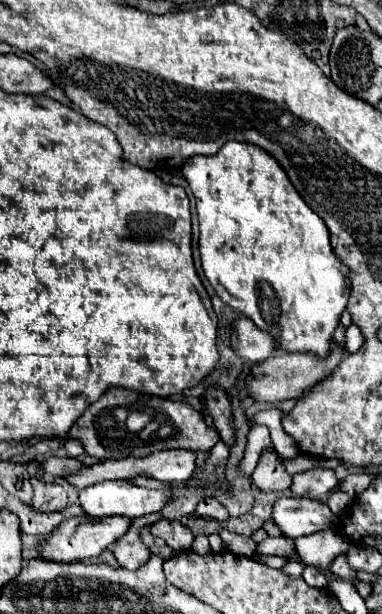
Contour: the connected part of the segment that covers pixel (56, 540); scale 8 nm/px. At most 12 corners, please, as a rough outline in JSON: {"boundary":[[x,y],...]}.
{"boundary":[[127,517],[65,519],[37,545],[41,559],[71,563],[99,555]]}

